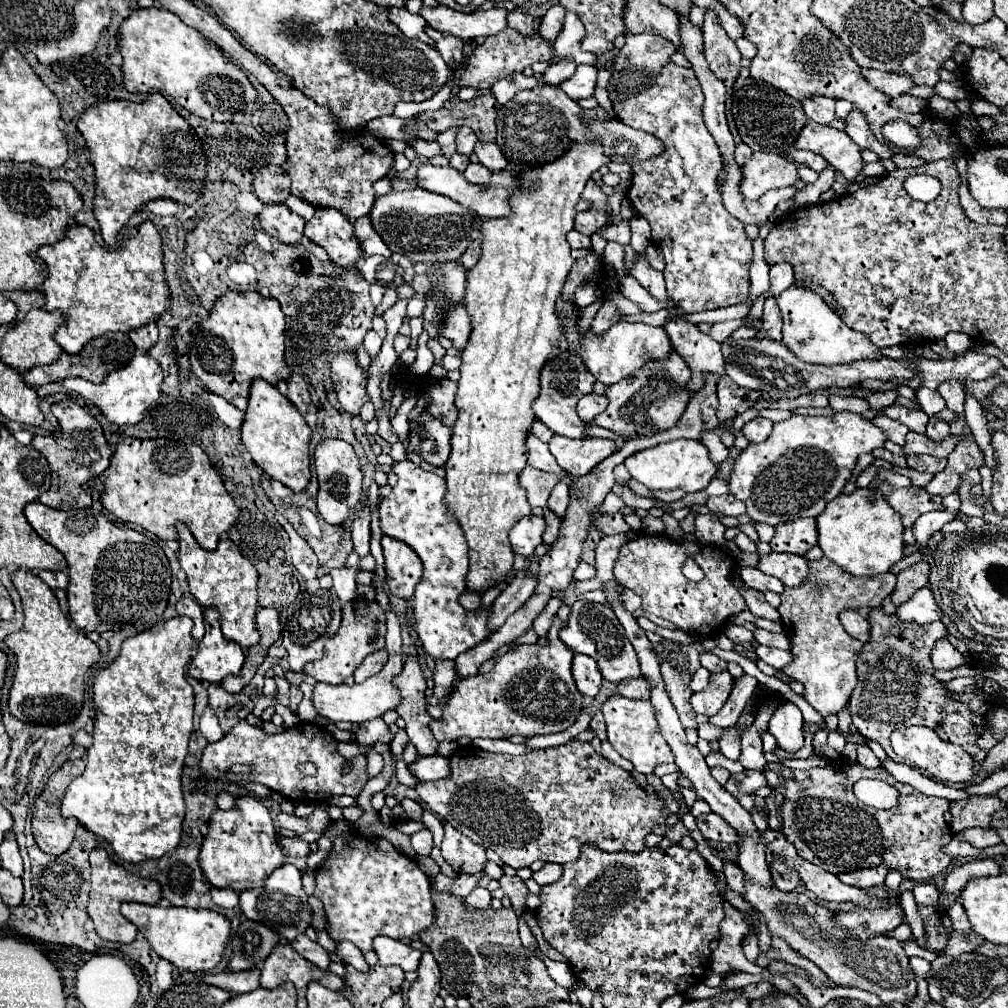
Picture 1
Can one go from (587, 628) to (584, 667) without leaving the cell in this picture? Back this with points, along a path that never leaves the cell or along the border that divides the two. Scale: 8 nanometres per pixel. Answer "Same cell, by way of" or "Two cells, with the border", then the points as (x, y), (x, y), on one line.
Two cells, with the border (574, 653), (587, 654), (588, 657), (593, 658), (593, 660), (595, 660), (596, 662), (596, 665), (599, 665), (600, 673), (603, 675), (604, 679)

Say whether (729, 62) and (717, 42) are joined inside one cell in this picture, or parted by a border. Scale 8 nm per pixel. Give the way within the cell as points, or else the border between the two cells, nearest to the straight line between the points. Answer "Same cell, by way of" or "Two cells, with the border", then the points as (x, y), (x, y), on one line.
Same cell, by way of (732, 57)

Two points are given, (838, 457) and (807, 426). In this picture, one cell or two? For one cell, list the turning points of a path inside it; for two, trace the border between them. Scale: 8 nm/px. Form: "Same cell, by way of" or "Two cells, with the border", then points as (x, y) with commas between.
Same cell, by way of (820, 439)

